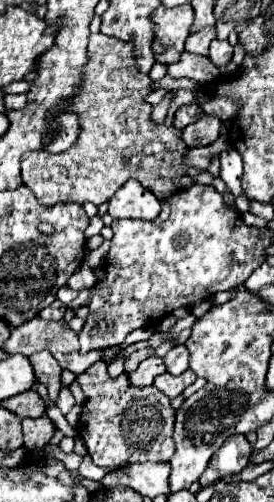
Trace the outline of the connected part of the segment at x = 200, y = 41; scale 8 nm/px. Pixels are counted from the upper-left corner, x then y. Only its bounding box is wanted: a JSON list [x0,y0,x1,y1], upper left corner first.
[185,27,215,55]

